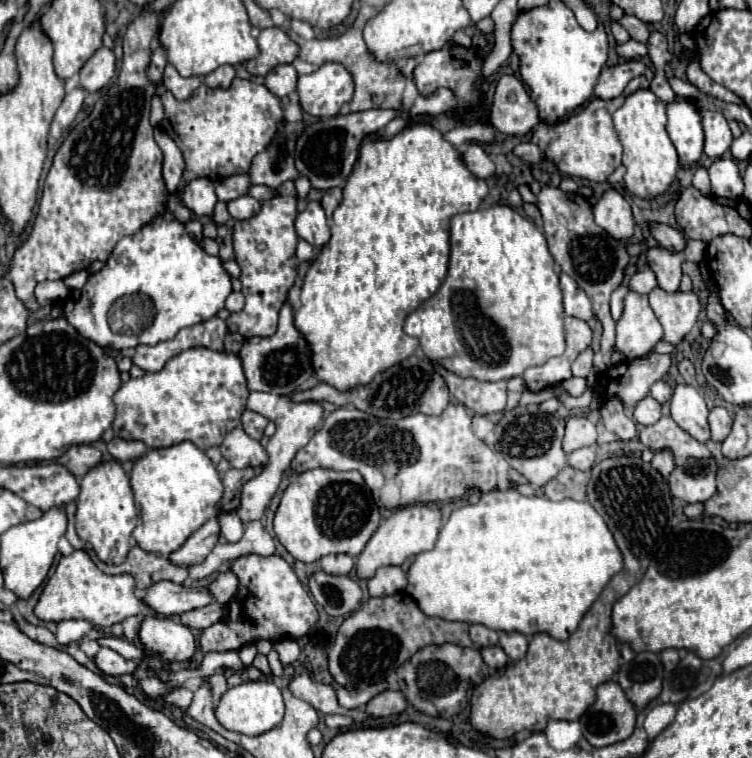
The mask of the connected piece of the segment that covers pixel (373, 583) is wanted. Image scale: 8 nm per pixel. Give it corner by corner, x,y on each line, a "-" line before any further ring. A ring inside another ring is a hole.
384,566
378,568
372,580
368,580
368,594
372,598
382,598
382,596
402,592
406,586
408,586
406,574
398,566

